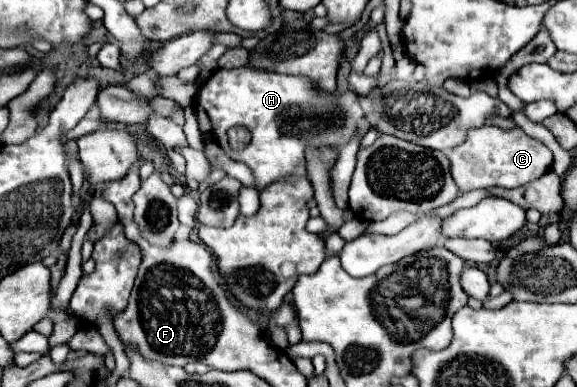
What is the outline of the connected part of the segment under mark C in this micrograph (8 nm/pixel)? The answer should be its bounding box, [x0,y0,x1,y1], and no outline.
[446,127,552,191]

